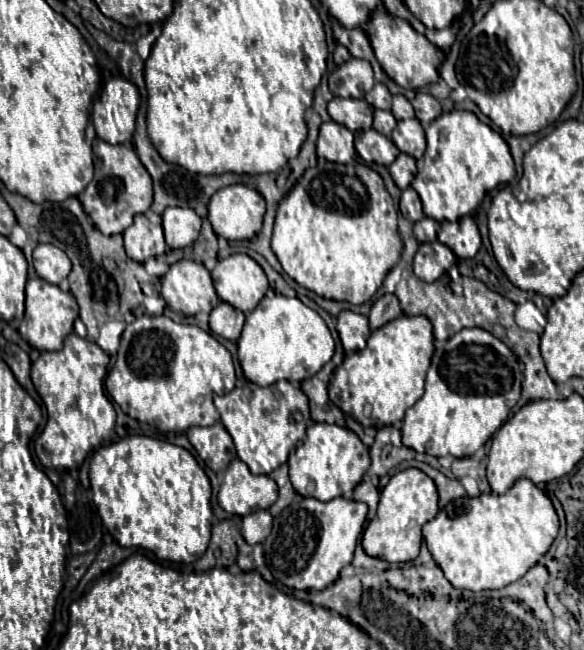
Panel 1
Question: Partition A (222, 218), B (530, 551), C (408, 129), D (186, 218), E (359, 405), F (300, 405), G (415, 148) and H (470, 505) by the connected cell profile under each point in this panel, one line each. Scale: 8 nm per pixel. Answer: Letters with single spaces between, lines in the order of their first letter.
A
B H
C G
D
E
F

